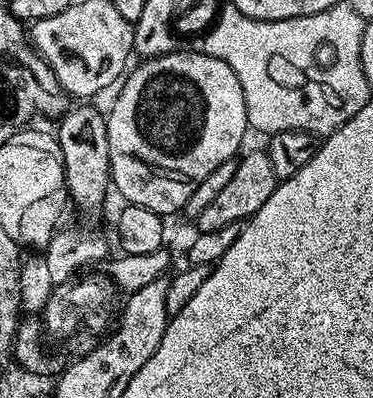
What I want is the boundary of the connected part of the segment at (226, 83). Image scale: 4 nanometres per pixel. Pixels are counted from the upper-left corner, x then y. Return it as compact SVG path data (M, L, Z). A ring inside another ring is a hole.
M177 49L138 64L134 72L131 70L125 76L122 92L106 115L110 182L113 190L126 198L127 204L169 217L173 211L181 212L185 208L196 185L200 185L216 165L224 165L224 161L239 154L238 146L248 132L244 89L240 89L240 81L227 63L207 55L202 49Z

